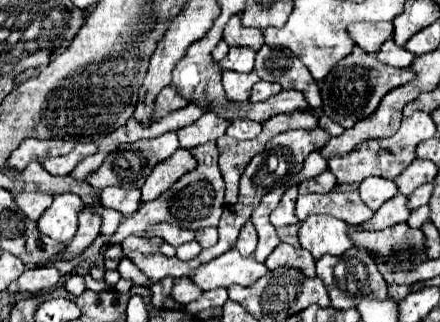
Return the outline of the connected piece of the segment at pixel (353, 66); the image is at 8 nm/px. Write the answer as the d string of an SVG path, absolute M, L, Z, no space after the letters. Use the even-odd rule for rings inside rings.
M355 47L353 53L345 59L341 59L341 63L335 65L333 71L319 83L319 89L321 89L321 95L323 95L323 111L335 123L349 129L359 119L369 117L377 109L379 101L389 91L393 91L399 85L409 83L411 79L413 79L411 69L393 69L393 67L377 61L375 55L367 55L359 47Z

